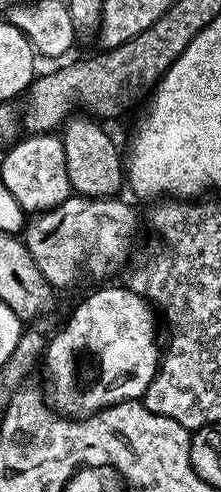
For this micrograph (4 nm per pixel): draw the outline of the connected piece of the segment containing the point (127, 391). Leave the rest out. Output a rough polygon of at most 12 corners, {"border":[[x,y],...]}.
{"border":[[98,286],[47,341],[48,402],[82,419],[145,397],[151,305]]}

